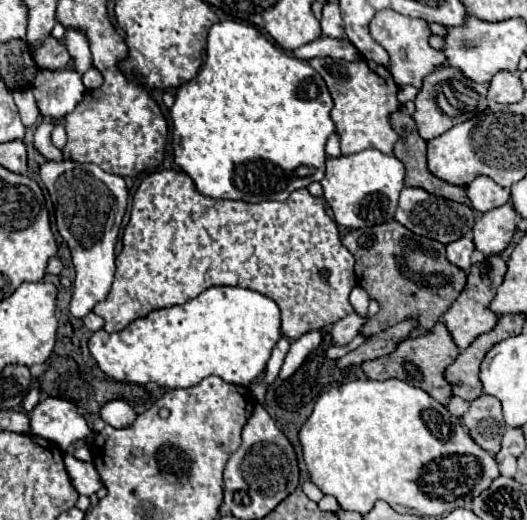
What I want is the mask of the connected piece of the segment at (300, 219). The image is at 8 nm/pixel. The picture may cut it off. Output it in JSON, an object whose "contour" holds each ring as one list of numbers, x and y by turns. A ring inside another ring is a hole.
{"contour":[[159,170,147,174,135,192,113,286,107,298,95,304,93,312,105,320,107,332,119,332,133,320,159,308,185,304,211,286,241,286,269,296,281,308,281,332,297,340,301,334,335,324,353,312,349,302,349,292,355,284,353,264,353,254,341,244,337,224,327,216,323,200,311,196,307,188,291,192,285,202,247,204,243,200,201,196,185,172],[321,268,331,272,329,280,319,276]]}

